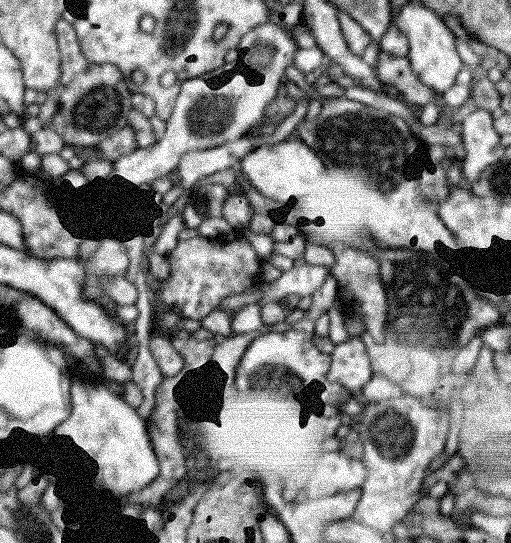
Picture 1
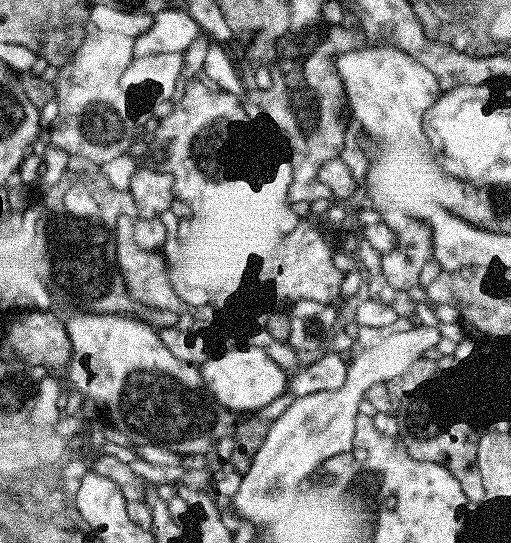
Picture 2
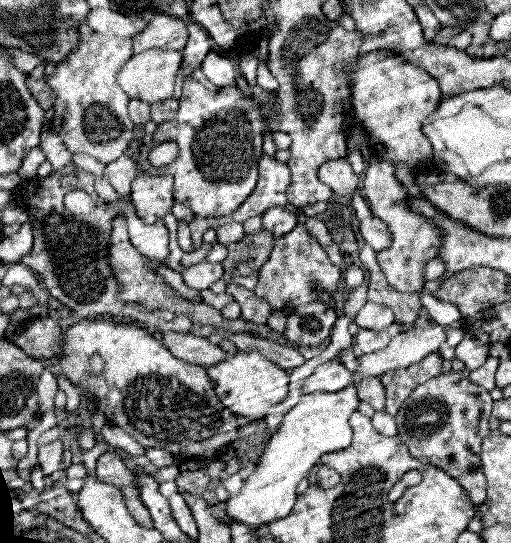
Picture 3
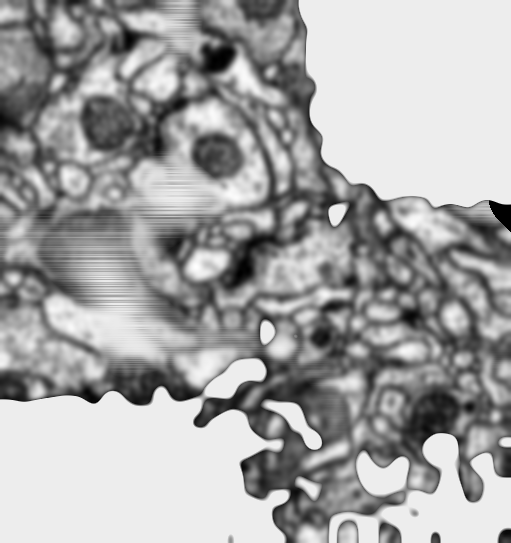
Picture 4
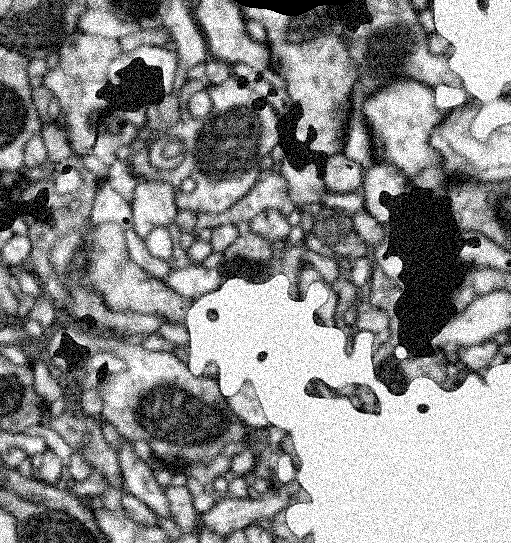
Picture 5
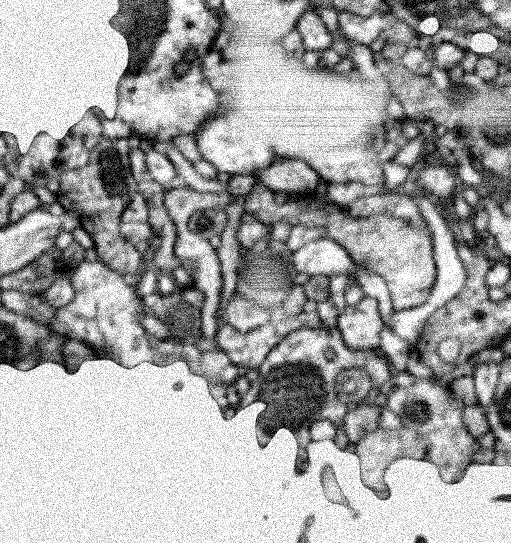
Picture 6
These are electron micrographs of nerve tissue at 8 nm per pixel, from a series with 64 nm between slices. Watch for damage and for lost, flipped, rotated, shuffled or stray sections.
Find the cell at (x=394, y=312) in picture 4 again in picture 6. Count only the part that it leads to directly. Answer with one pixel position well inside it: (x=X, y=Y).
(x=133, y=232)

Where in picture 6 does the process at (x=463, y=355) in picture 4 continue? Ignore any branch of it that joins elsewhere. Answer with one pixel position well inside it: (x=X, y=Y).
(x=25, y=202)

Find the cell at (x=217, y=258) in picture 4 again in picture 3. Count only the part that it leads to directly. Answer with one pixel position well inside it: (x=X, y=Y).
(x=202, y=276)

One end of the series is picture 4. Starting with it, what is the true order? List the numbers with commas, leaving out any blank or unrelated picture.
4, 1, 2, 3, 5, 6

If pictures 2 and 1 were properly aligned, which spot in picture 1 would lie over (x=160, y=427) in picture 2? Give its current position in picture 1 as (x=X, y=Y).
(x=367, y=127)

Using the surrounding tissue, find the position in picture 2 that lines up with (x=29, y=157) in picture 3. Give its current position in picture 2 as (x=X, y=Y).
(x=29, y=157)

